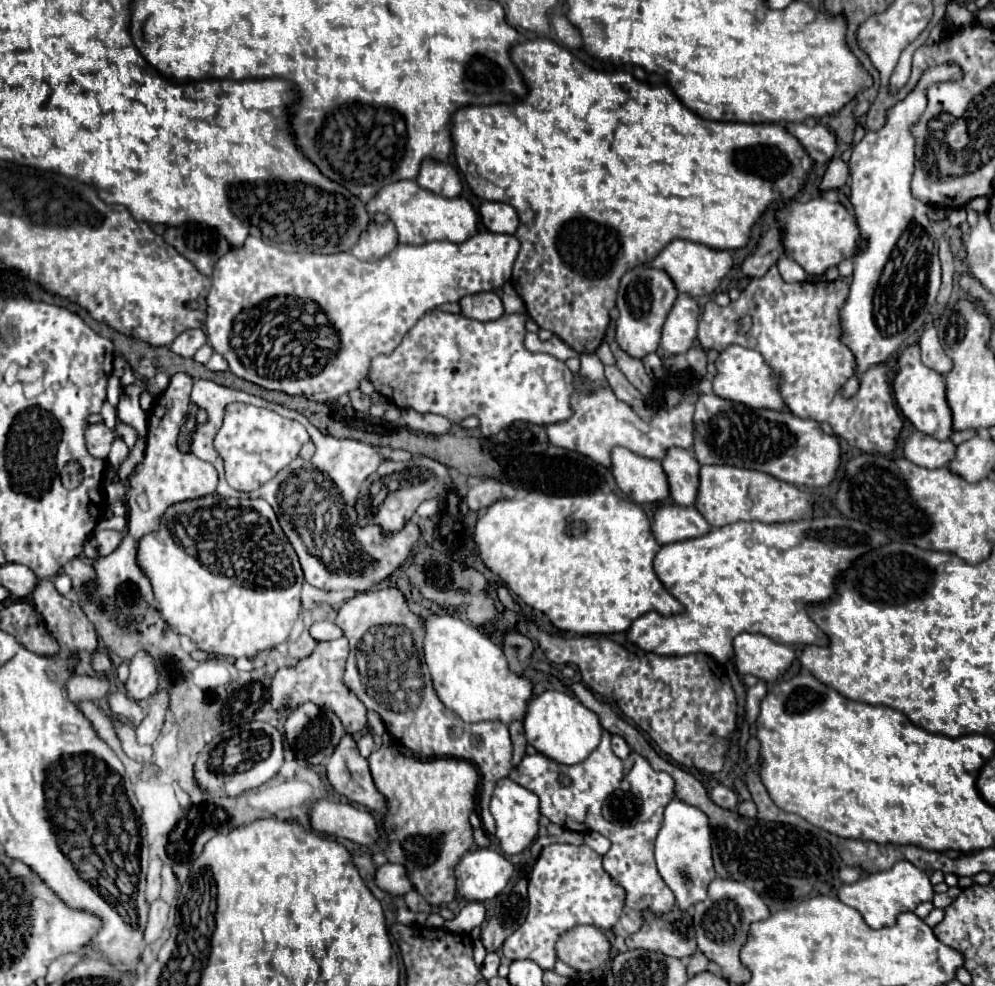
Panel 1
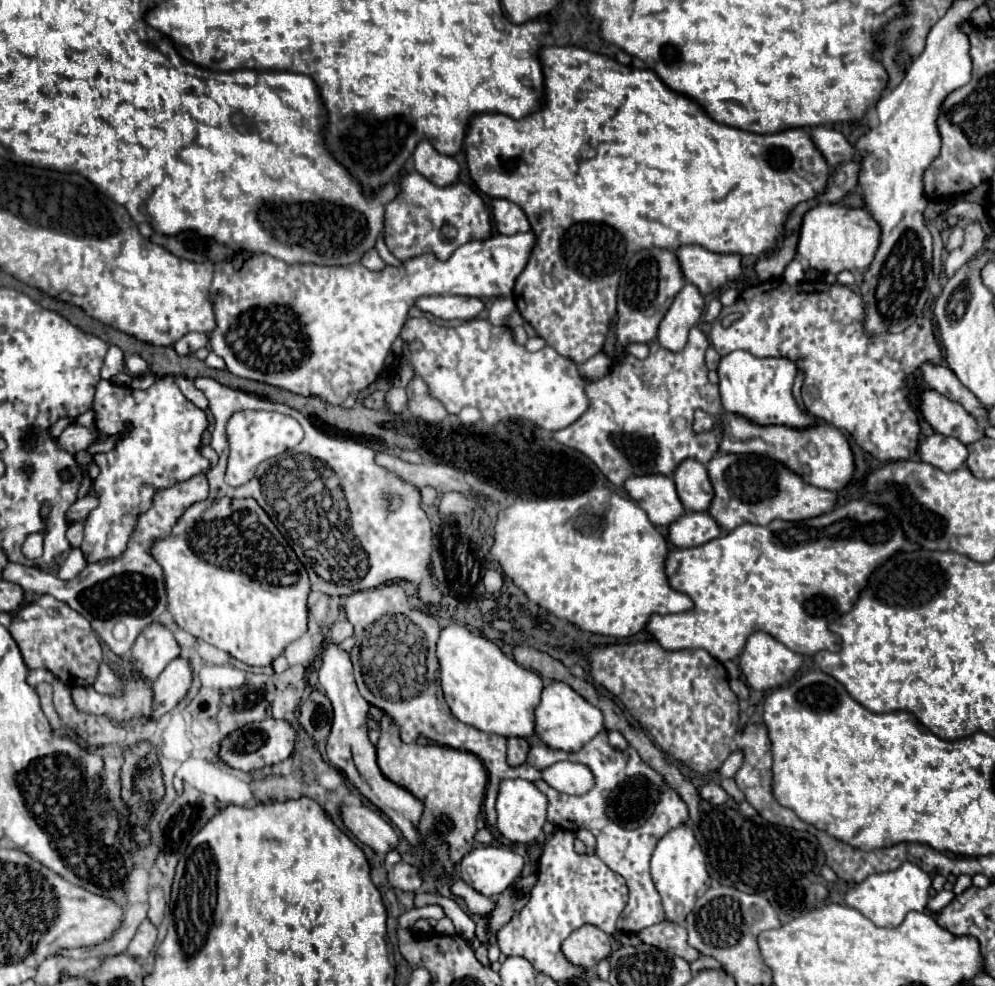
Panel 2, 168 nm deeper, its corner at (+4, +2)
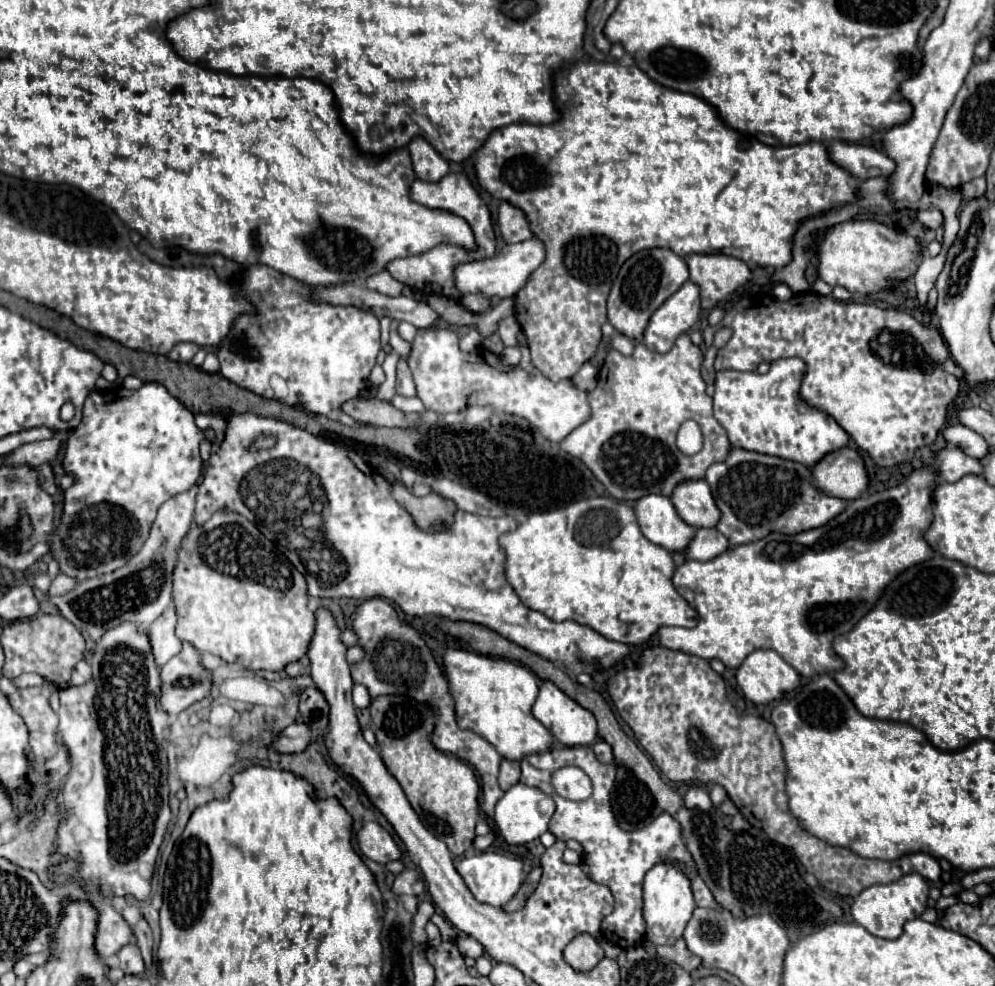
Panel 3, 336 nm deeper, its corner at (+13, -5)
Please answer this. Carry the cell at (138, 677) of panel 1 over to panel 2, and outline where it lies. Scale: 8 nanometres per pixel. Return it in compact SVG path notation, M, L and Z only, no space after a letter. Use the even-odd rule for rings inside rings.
M153 622L145 632L139 634L139 638L133 644L133 652L131 652L131 664L135 664L135 668L139 668L139 672L143 672L143 676L147 676L147 680L155 680L155 676L159 676L159 672L163 672L163 668L177 658L181 652L173 632L159 624Z

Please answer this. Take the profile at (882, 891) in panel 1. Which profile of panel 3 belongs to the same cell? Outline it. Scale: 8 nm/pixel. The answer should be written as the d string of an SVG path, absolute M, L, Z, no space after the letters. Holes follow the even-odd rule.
M918 873L902 875L898 881L886 885L872 885L866 887L850 905L850 913L856 923L860 923L868 933L882 937L882 939L896 939L902 933L902 925L922 915L926 909L928 899L928 883Z

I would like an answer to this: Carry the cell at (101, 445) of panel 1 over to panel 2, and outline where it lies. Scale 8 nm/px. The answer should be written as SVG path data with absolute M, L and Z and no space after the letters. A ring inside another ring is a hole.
M69 424L61 436L57 438L57 446L65 452L81 452L81 450L87 450L97 438L97 432L93 428L83 428L83 426L77 426L77 424Z

